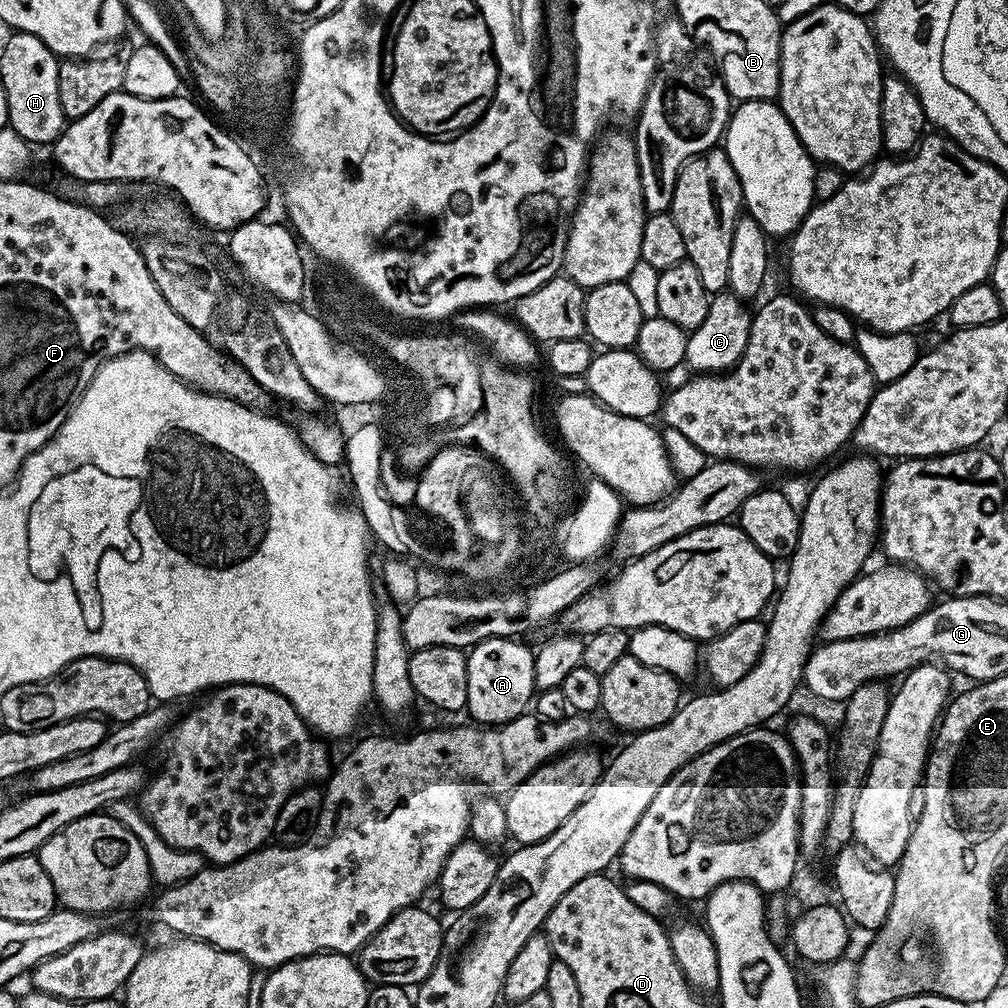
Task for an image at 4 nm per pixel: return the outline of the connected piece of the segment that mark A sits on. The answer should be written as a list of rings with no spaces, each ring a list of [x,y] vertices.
[[[491,636],[489,640],[476,644],[467,653],[468,663],[468,702],[467,714],[473,716],[475,723],[480,726],[499,726],[508,723],[509,720],[525,715],[524,708],[533,703],[534,693],[537,691],[534,682],[534,658],[535,651],[524,645],[525,641],[511,636]]]

